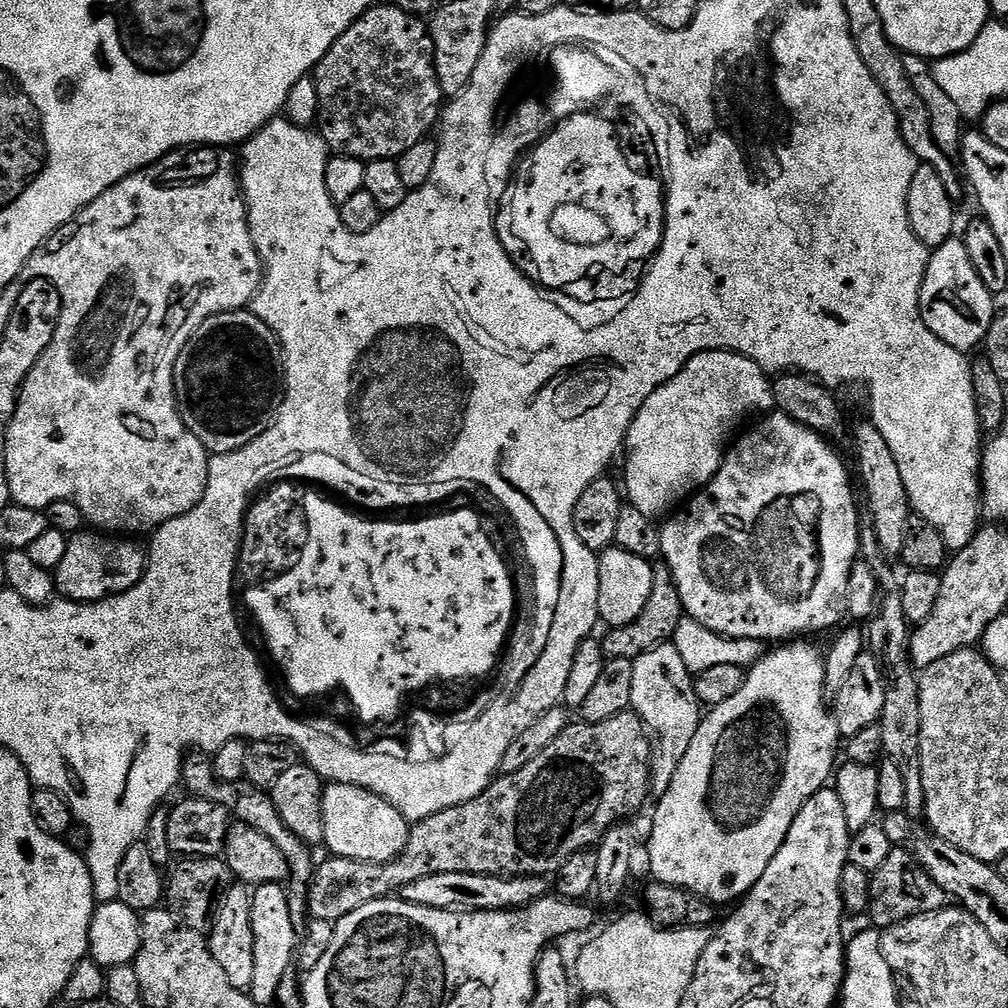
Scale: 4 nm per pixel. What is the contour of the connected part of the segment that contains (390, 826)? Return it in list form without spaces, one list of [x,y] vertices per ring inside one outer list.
[[[329,783],[325,787],[324,797],[322,798],[322,818],[324,819],[323,847],[329,848],[327,851],[334,856],[385,864],[390,862],[392,857],[399,856],[408,841],[409,821],[404,820],[402,814],[398,814],[395,806],[386,802],[386,798],[358,786]]]

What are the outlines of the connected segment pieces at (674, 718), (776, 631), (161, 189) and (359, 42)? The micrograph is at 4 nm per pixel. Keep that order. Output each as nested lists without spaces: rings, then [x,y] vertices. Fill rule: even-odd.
[[[669,642],[651,648],[637,660],[634,666],[634,690],[632,691],[631,711],[635,712],[650,733],[652,741],[652,787],[651,791],[662,794],[674,782],[674,774],[678,771],[678,762],[686,758],[686,750],[690,750],[690,742],[694,742],[694,734],[702,719],[702,705],[693,673],[688,671],[686,662],[682,662],[682,654],[678,654],[676,645]]]
[[[779,410],[765,415],[761,420],[764,421],[754,425],[744,437],[741,435],[725,451],[718,474],[714,474],[711,482],[695,493],[679,509],[680,516],[673,515],[663,521],[660,528],[660,537],[662,538],[660,556],[663,563],[667,564],[669,570],[672,571],[672,577],[678,586],[678,594],[682,598],[682,606],[687,619],[698,622],[702,626],[706,626],[706,630],[714,630],[714,634],[726,636],[730,640],[750,638],[761,642],[769,642],[768,640],[788,642],[793,638],[807,637],[804,636],[807,632],[820,632],[823,628],[832,627],[835,629],[841,623],[839,620],[845,619],[848,611],[846,590],[850,582],[852,568],[858,563],[860,556],[862,517],[860,517],[859,510],[856,509],[856,492],[851,488],[852,480],[848,477],[848,468],[844,465],[843,458],[832,449],[835,447],[825,437],[806,426],[802,426],[794,418],[784,415]]]
[[[189,146],[167,152],[158,163],[122,178],[122,182],[106,190],[106,194],[94,198],[90,206],[63,224],[20,271],[20,280],[24,282],[49,280],[58,290],[62,310],[54,338],[50,338],[50,346],[46,346],[42,358],[34,362],[34,370],[30,370],[26,382],[20,388],[14,418],[6,434],[6,478],[12,495],[11,503],[47,510],[54,502],[74,502],[74,506],[82,510],[85,521],[101,533],[151,534],[166,522],[194,510],[194,506],[202,502],[208,485],[210,453],[182,422],[180,410],[176,406],[174,366],[178,362],[178,354],[182,354],[186,342],[196,333],[198,326],[206,322],[206,318],[247,309],[260,291],[260,283],[264,281],[264,264],[260,261],[248,225],[248,206],[244,202],[238,164],[232,161],[228,152],[231,151],[220,146]]]
[[[390,2],[377,3],[355,20],[330,46],[322,62],[314,69],[318,90],[318,131],[328,143],[329,153],[370,160],[396,160],[414,142],[425,139],[437,127],[446,97],[436,73],[436,55],[431,27],[421,17],[410,14]]]

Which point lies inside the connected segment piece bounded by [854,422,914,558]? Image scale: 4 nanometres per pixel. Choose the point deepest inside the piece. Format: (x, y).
(887, 499)

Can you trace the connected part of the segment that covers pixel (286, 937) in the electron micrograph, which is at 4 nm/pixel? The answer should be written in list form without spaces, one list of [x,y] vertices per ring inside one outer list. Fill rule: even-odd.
[[[283,883],[257,884],[251,889],[250,926],[254,932],[254,979],[247,993],[257,1006],[275,1005],[282,978],[293,971],[298,949],[298,930],[290,919],[288,888]]]

